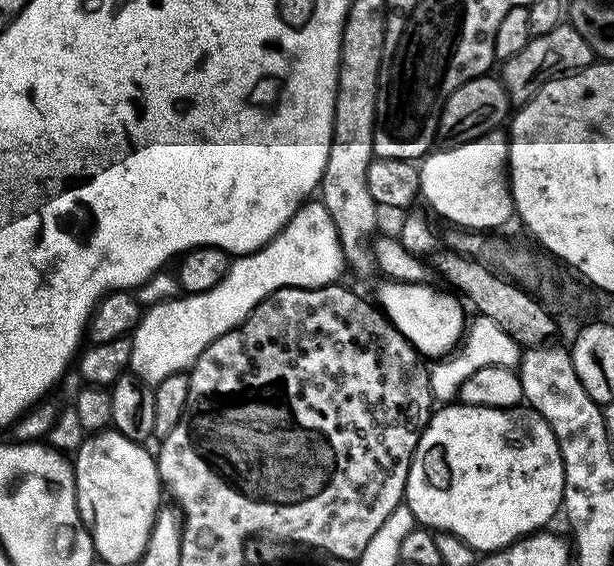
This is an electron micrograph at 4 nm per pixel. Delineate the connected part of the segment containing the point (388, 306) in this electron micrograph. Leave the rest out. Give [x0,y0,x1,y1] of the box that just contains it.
[375,280,466,360]

